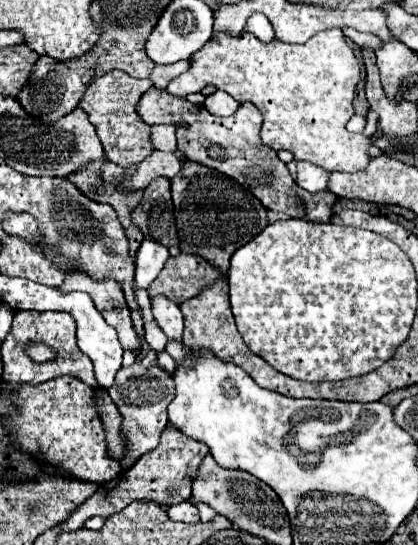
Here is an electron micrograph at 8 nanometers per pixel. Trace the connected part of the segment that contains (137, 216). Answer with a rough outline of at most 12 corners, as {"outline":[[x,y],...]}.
{"outline":[[168,177],[130,217],[146,239],[178,245]]}

